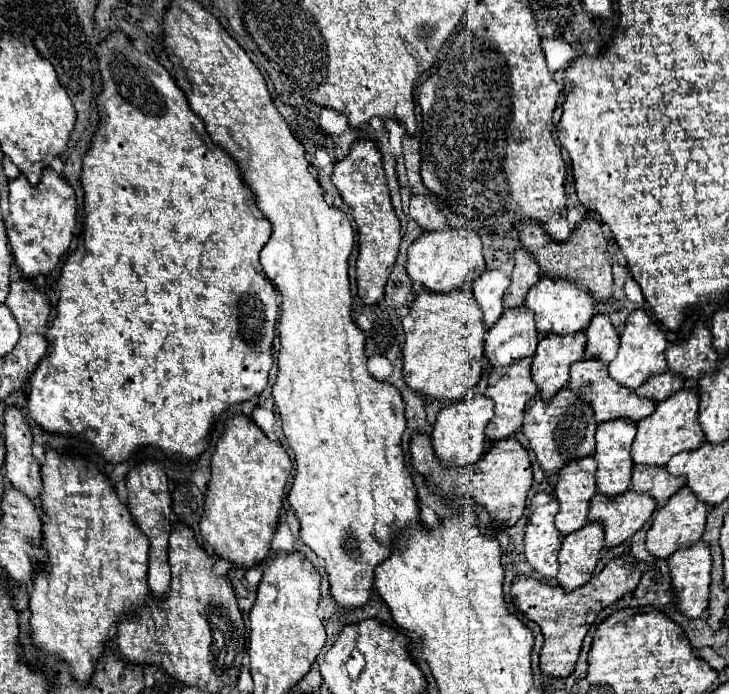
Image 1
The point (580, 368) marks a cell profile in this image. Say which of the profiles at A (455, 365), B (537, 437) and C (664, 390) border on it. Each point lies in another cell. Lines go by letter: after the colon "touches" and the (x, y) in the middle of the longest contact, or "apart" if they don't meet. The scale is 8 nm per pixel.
A: apart
B: touches (584, 401)
C: touches (644, 396)

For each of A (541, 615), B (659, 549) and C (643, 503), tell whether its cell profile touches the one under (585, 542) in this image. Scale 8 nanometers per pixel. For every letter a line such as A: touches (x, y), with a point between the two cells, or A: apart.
A: touches (575, 587)
B: apart
C: touches (603, 530)

